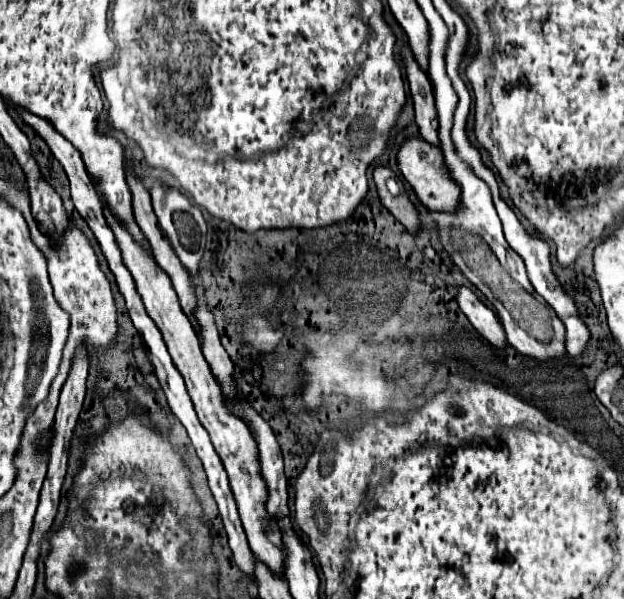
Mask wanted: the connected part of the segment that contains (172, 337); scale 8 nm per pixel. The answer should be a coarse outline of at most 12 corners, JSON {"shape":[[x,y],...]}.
{"shape":[[104,208],[228,472],[250,550],[282,576],[256,442],[224,406],[168,274]]}

